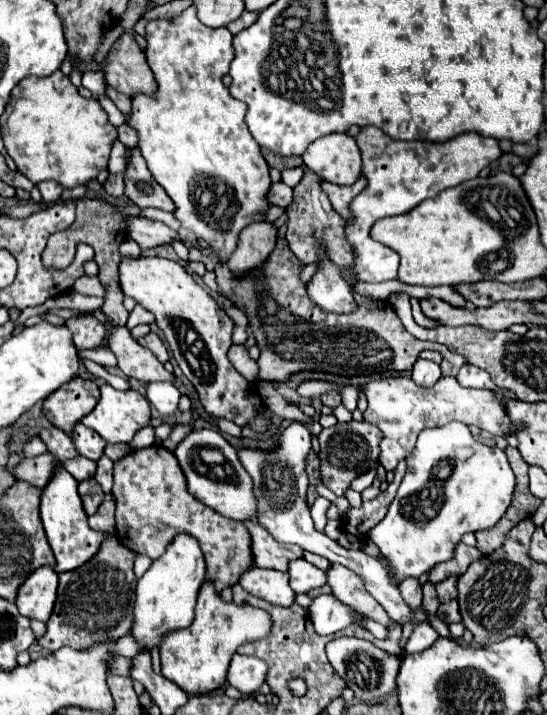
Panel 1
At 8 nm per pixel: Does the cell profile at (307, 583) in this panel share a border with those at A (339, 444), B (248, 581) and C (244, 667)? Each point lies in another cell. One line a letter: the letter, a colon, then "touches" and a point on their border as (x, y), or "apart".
A: apart
B: touches (289, 583)
C: apart

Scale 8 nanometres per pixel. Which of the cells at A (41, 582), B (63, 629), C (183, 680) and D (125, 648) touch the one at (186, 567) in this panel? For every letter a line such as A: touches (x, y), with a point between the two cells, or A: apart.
A: apart
B: touches (132, 606)
C: touches (193, 618)
D: touches (135, 641)

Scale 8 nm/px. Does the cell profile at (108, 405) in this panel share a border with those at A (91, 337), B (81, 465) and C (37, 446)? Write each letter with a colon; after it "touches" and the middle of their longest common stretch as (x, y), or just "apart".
A: apart
B: apart
C: apart

